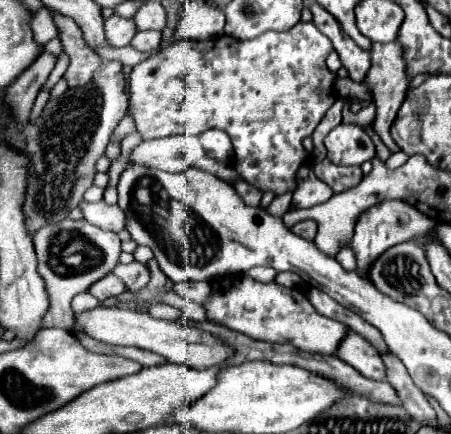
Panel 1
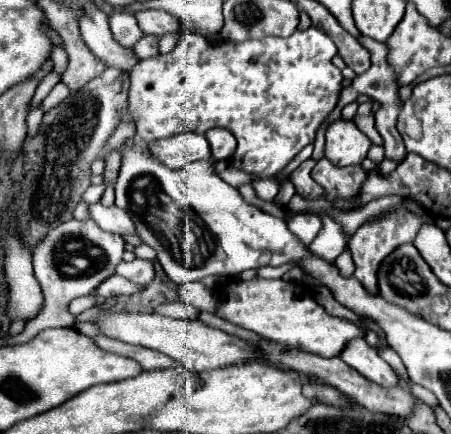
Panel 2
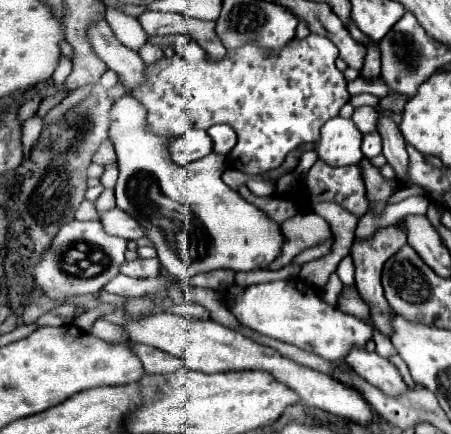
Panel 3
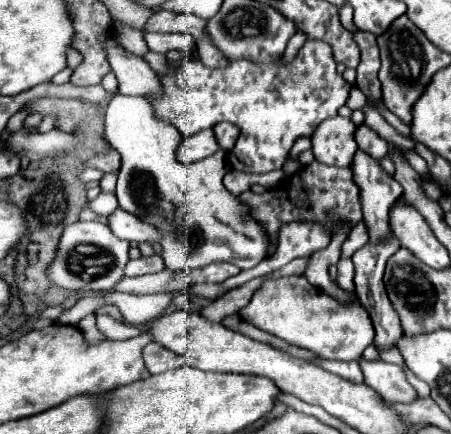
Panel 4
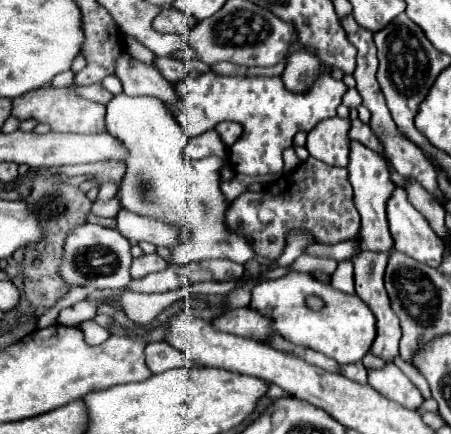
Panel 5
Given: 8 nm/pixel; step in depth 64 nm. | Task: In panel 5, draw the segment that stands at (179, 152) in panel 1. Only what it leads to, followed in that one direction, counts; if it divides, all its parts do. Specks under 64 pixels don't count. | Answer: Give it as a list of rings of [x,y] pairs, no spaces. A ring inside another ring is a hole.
[[[208,130],[188,140],[184,156],[190,160],[200,160],[206,156],[226,156],[226,146],[220,142],[220,136],[214,130]]]

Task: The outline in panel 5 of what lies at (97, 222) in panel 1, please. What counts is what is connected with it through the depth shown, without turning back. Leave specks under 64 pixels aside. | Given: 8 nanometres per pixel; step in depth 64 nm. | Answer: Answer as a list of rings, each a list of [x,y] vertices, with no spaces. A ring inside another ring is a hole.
[[[124,208],[116,214],[116,230],[128,240],[152,242],[154,246],[172,248],[180,242],[180,230],[176,230],[174,226],[128,212]]]

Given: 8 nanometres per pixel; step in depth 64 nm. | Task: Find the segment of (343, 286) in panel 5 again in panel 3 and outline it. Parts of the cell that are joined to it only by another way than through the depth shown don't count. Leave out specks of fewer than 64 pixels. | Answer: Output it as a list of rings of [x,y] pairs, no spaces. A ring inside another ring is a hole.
[[[344,256],[344,258],[340,260],[336,274],[338,274],[338,278],[342,280],[342,284],[346,284],[346,286],[350,284],[350,286],[352,286],[352,282],[354,282],[354,264],[352,264],[352,258],[350,258],[350,256]]]

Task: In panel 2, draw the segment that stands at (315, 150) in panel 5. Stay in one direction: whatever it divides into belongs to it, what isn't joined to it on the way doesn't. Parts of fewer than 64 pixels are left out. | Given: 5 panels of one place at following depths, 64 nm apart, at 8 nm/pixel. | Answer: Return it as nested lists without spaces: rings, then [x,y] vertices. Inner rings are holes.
[[[338,120],[326,130],[326,158],[336,166],[362,164],[372,142],[350,120]]]

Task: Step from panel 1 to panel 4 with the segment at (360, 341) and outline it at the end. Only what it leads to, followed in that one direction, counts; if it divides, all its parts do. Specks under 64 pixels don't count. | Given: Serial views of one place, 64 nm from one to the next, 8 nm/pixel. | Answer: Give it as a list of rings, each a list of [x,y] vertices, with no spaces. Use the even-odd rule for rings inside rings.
[[[360,358],[358,364],[364,374],[364,384],[374,388],[384,400],[404,402],[404,404],[416,400],[418,394],[408,384],[400,366],[382,360],[366,360],[366,358]]]

